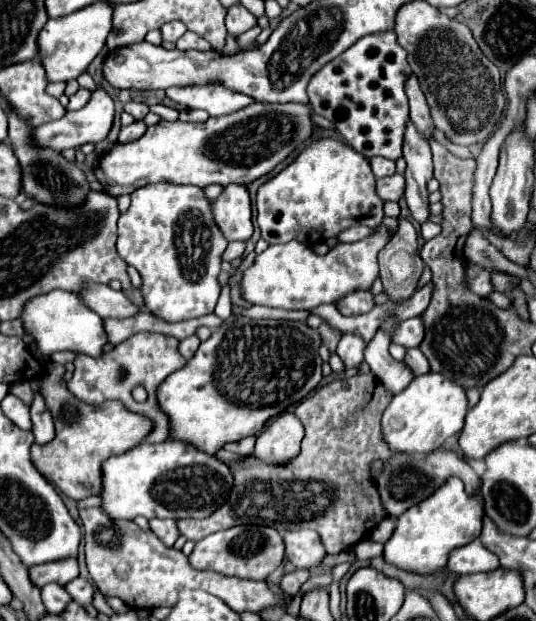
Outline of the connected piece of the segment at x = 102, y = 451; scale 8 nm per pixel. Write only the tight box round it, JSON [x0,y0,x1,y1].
[31,362,151,500]

